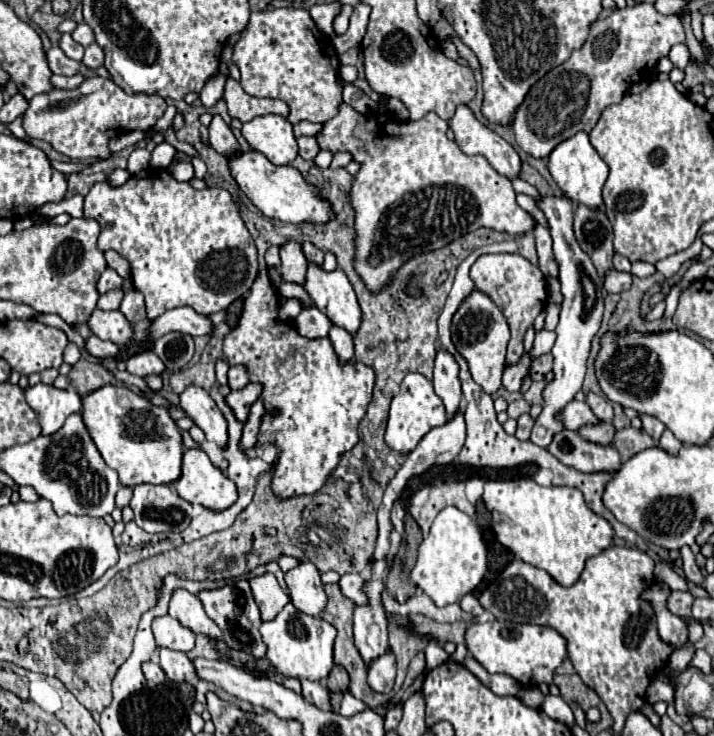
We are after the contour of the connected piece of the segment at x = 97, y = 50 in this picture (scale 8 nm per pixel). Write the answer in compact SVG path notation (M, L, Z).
M93 42L93 44L89 44L87 48L85 48L85 56L83 56L83 64L85 66L89 66L89 68L97 68L97 66L101 66L103 64L103 48L97 44L97 42Z

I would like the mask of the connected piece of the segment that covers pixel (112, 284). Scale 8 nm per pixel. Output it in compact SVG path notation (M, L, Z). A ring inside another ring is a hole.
M107 268L107 270L101 274L99 282L97 282L97 292L99 292L99 294L107 294L107 292L119 290L119 288L123 288L123 278L121 278L115 270Z

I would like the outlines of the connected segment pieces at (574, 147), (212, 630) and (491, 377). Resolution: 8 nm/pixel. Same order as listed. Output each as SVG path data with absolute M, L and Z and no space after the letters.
M581 130L551 150L549 172L551 172L553 180L557 182L557 186L563 190L563 194L567 194L575 204L587 204L589 208L597 208L603 204L601 190L607 180L609 168L603 162L603 158L597 154L597 150L591 146L587 132Z
M177 588L171 594L169 600L169 614L179 620L183 626L191 628L195 634L203 634L203 636L215 636L221 638L219 626L207 616L201 600L187 592L185 588Z
M473 290L467 298L463 298L451 320L451 340L457 352L467 360L469 372L473 380L491 396L501 388L501 376L505 368L505 348L509 342L509 324L501 308L481 290Z

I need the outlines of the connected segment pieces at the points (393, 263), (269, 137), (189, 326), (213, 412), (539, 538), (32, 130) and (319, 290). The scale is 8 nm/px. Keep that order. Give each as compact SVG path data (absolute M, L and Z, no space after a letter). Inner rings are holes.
M341 102L337 116L327 120L321 132L315 136L321 150L329 150L333 154L349 152L353 160L361 164L349 192L349 200L355 210L353 268L371 294L379 294L381 290L389 288L395 274L409 258L439 250L481 226L507 234L523 234L535 226L529 212L515 202L511 182L495 172L487 158L463 154L455 142L449 142L447 130L447 120L439 118L435 112L423 116L421 120L401 122L385 112L363 116L349 104Z
M257 116L243 124L241 134L273 164L289 164L297 156L293 126L283 116Z
M181 306L181 308L167 310L165 314L151 320L151 326L149 326L149 338L151 340L157 340L157 338L165 336L167 332L183 332L189 336L205 336L205 334L213 332L213 324L209 322L207 316L199 316L193 308Z
M187 386L179 400L179 406L205 432L207 440L213 440L219 448L223 448L227 444L227 422L209 392L199 386Z
M533 478L489 480L485 482L483 500L493 516L497 540L523 562L547 570L561 586L575 584L585 562L613 542L613 526L585 504L577 488L545 488Z
M85 78L73 90L49 90L31 98L27 112L23 114L23 128L29 138L49 142L57 152L73 158L107 158L107 144L131 130L143 130L155 126L165 114L165 100L155 94L127 94L111 78Z
M309 262L305 290L313 304L325 312L333 324L343 326L349 332L357 332L361 324L361 308L349 278L341 268L327 272L323 266Z

